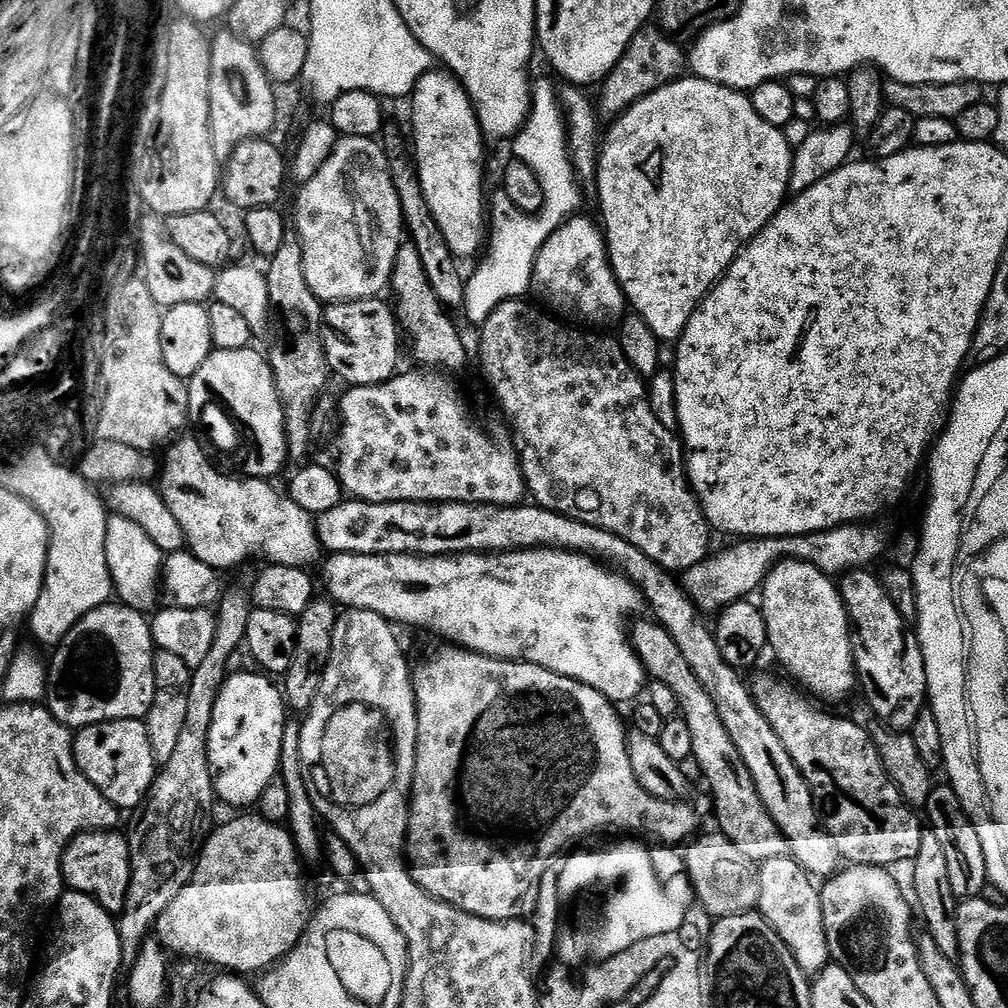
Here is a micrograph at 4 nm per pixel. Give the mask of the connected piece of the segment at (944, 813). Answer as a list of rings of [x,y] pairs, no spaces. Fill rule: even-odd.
[[[947,782],[937,783],[933,787],[926,805],[931,831],[938,834],[942,841],[942,850],[946,850],[946,862],[950,866],[950,886],[954,886],[954,894],[958,898],[976,898],[983,888],[989,887],[986,870],[986,854],[982,854],[982,838],[978,838],[978,830],[972,825],[972,819],[960,805],[958,794]]]

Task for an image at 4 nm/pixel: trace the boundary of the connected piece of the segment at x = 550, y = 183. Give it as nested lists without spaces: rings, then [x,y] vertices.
[[[552,88],[535,89],[528,123],[516,133],[515,144],[515,159],[530,166],[530,170],[534,170],[542,186],[544,201],[548,203],[548,224],[556,224],[556,220],[569,219],[579,209],[576,207],[580,204],[582,184],[568,156],[568,133],[558,92]]]

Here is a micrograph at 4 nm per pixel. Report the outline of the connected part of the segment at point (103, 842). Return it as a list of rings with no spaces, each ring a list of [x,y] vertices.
[[[105,830],[102,832],[81,832],[80,835],[72,839],[72,843],[69,844],[68,849],[64,851],[64,882],[65,885],[71,891],[81,892],[87,896],[92,896],[97,900],[100,905],[102,905],[107,912],[113,914],[119,914],[124,911],[124,903],[126,902],[126,896],[128,894],[128,887],[130,886],[130,878],[132,877],[132,844],[130,843],[129,837],[128,840],[124,836],[119,836],[119,831],[116,830]]]

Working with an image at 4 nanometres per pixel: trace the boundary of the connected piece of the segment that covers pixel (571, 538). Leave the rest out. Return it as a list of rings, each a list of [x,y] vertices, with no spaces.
[[[348,498],[342,504],[335,506],[332,510],[327,510],[315,517],[314,523],[316,525],[316,538],[320,542],[321,549],[327,550],[329,553],[335,554],[337,552],[354,552],[358,556],[389,556],[390,554],[406,554],[407,556],[460,556],[464,552],[483,552],[485,554],[495,554],[497,552],[515,552],[522,548],[562,548],[572,552],[582,552],[591,554],[593,557],[599,558],[601,561],[607,562],[609,565],[615,566],[623,573],[633,574],[632,572],[644,572],[644,580],[648,584],[664,584],[670,579],[669,573],[660,565],[655,564],[654,561],[648,556],[644,556],[635,548],[630,542],[626,542],[622,538],[618,538],[614,534],[610,534],[601,528],[595,528],[589,524],[582,524],[577,520],[571,520],[568,516],[562,516],[557,512],[551,512],[539,506],[526,506],[519,507],[494,507],[492,505],[484,504],[419,504],[418,502],[410,502],[403,500],[402,502],[382,502],[381,504],[371,504],[365,500],[357,500],[355,498]]]

